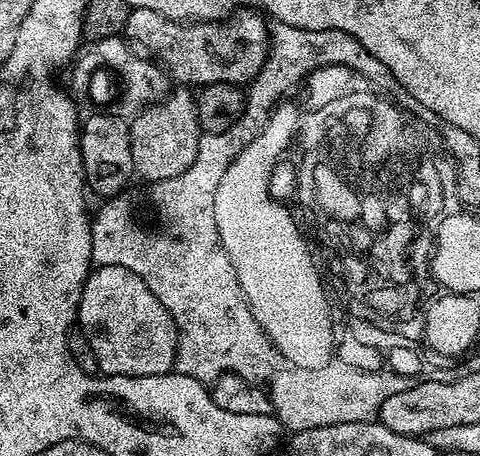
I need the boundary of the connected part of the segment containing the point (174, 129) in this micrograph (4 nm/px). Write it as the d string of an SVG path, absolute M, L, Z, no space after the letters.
M187 88L172 89L167 98L145 107L130 119L133 168L147 184L173 180L173 176L181 176L181 172L185 172L185 168L197 160L201 131L195 111L196 99L190 92Z

